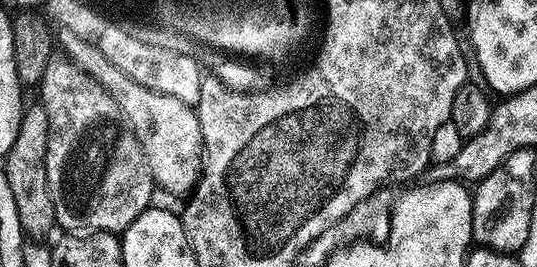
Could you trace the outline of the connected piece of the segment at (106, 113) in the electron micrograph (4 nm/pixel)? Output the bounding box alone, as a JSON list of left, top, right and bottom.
[40,55,156,235]

